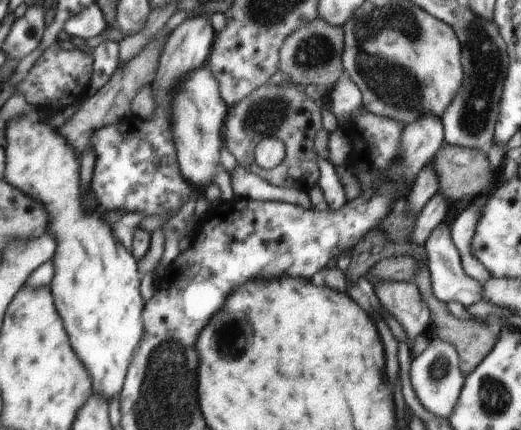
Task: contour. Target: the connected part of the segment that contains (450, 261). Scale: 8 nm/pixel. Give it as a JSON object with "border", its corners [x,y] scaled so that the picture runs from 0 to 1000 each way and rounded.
{"border":[[[846,514],[827,533],[827,542],[812,570],[812,579],[820,584],[818,621],[823,635],[827,686],[850,707],[860,700],[875,700],[893,716],[896,709],[908,709],[923,698],[923,663],[912,649],[893,640],[883,616],[877,579],[862,551],[862,528]]]}

